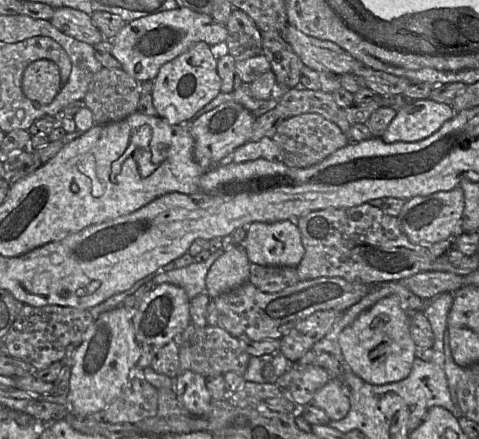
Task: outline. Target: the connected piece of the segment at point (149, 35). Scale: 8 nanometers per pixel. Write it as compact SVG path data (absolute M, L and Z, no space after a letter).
M178 7L126 23L111 40L112 55L120 62L126 73L142 83L154 81L162 65L186 52L193 44L205 42L209 46L214 46L225 42L227 37L227 27L217 23L211 15Z

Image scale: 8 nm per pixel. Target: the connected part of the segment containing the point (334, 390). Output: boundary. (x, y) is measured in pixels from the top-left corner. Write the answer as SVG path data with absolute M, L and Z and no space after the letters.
M334 378L314 394L310 404L323 410L330 420L343 419L350 409L349 398L342 392L340 381Z

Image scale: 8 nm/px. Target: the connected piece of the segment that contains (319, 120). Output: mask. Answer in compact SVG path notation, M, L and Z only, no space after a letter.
M306 113L284 120L272 137L279 148L276 161L290 168L306 168L320 163L348 144L341 129L315 113Z

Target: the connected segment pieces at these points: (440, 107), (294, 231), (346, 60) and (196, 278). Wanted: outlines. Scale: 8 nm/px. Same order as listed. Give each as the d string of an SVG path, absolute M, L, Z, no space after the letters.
M430 99L409 101L397 108L396 114L380 137L383 142L417 142L436 132L455 116L450 104Z
M295 220L249 224L243 249L250 263L263 266L297 267L305 254Z
M290 24L284 29L283 36L303 64L314 71L337 76L357 75L364 67L336 44L307 36Z
M222 249L212 253L206 261L192 264L159 274L152 280L153 288L163 283L181 287L189 299L205 292L206 276L212 264L222 255Z

